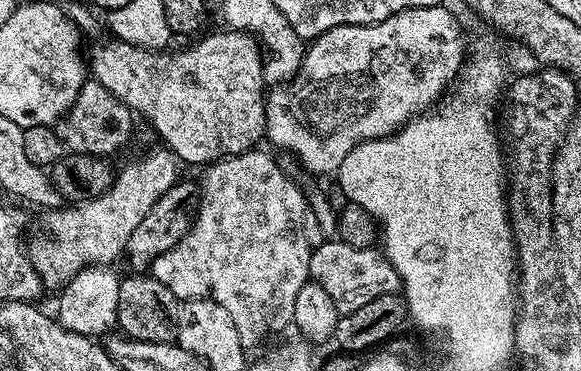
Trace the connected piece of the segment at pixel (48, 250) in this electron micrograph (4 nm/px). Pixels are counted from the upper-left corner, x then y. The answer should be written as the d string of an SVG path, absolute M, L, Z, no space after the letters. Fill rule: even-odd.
M166 148L158 149L133 159L124 170L120 169L113 185L101 196L88 202L66 205L65 210L64 208L51 208L44 213L47 214L43 218L44 224L47 225L47 234L39 234L32 242L31 239L29 242L31 262L35 271L39 273L39 279L44 287L62 288L72 282L81 271L88 270L90 266L110 267L115 264L111 262L117 261L118 258L120 261L124 257L129 244L129 236L133 236L137 224L141 224L141 220L149 216L149 208L153 208L153 204L157 204L157 200L161 200L161 196L165 196L165 192L169 192L169 188L173 188L181 178L179 159Z

